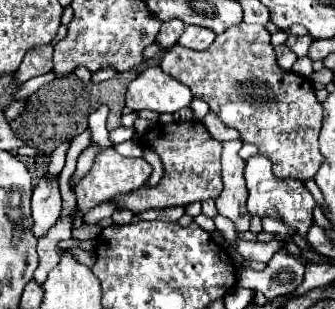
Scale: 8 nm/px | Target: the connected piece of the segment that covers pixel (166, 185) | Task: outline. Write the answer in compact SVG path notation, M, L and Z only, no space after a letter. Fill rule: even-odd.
M170 123L170 125L154 125L150 131L140 137L140 143L144 141L144 147L156 151L164 165L164 175L156 187L138 187L136 191L116 195L112 203L118 209L130 209L132 213L140 213L146 209L168 209L178 205L190 205L194 201L204 199L216 199L220 195L220 153L222 143L216 141L204 123Z

